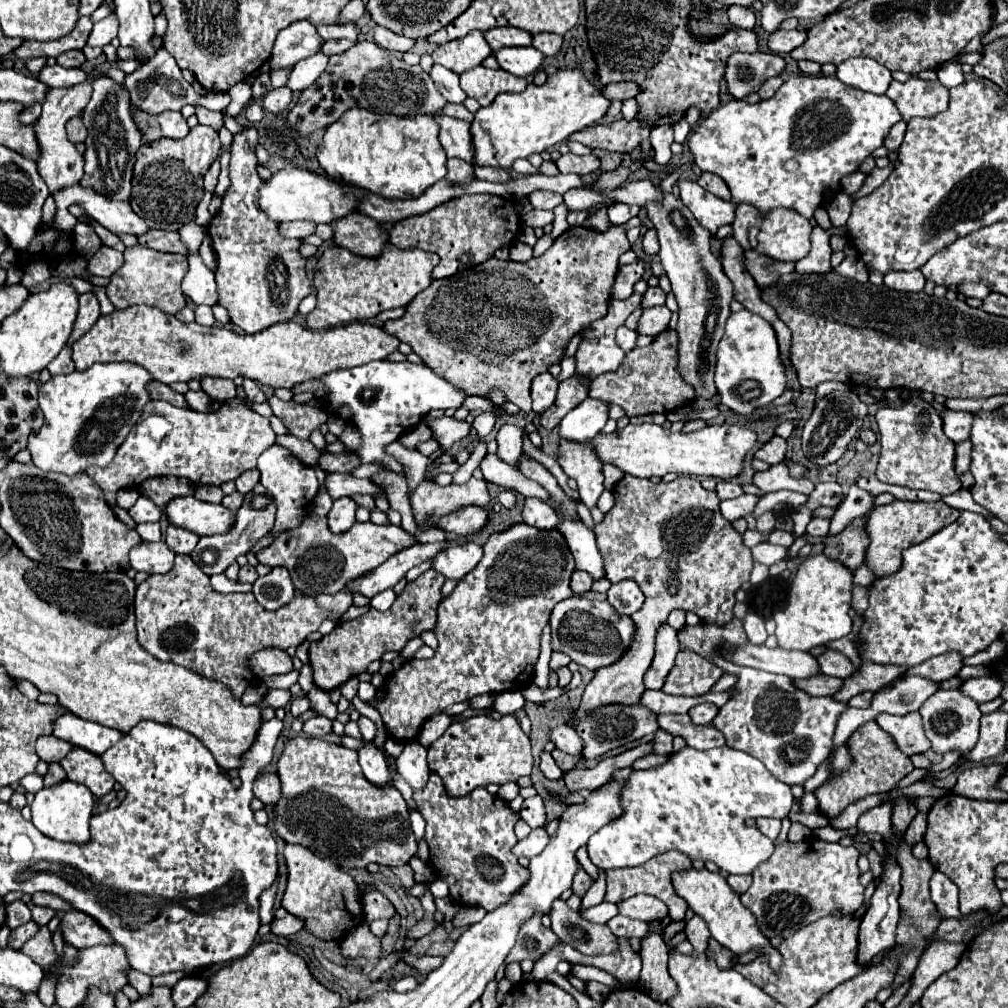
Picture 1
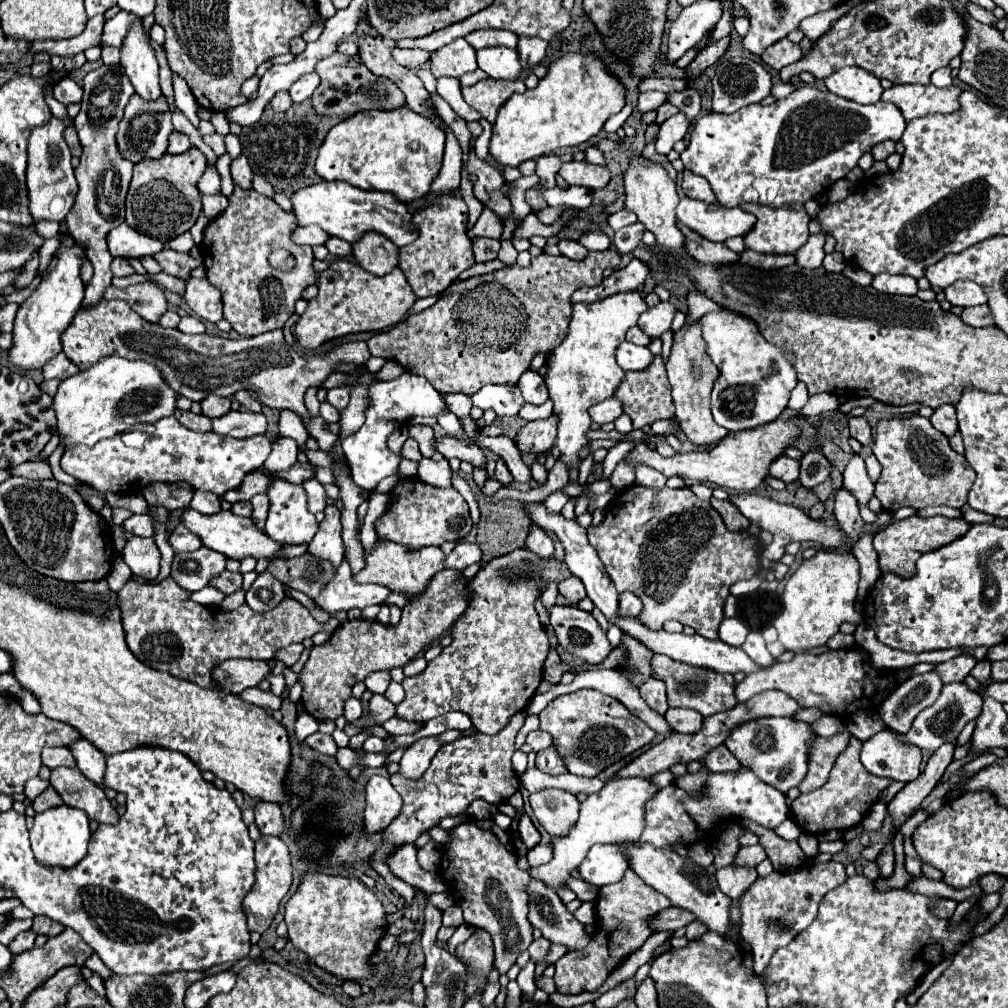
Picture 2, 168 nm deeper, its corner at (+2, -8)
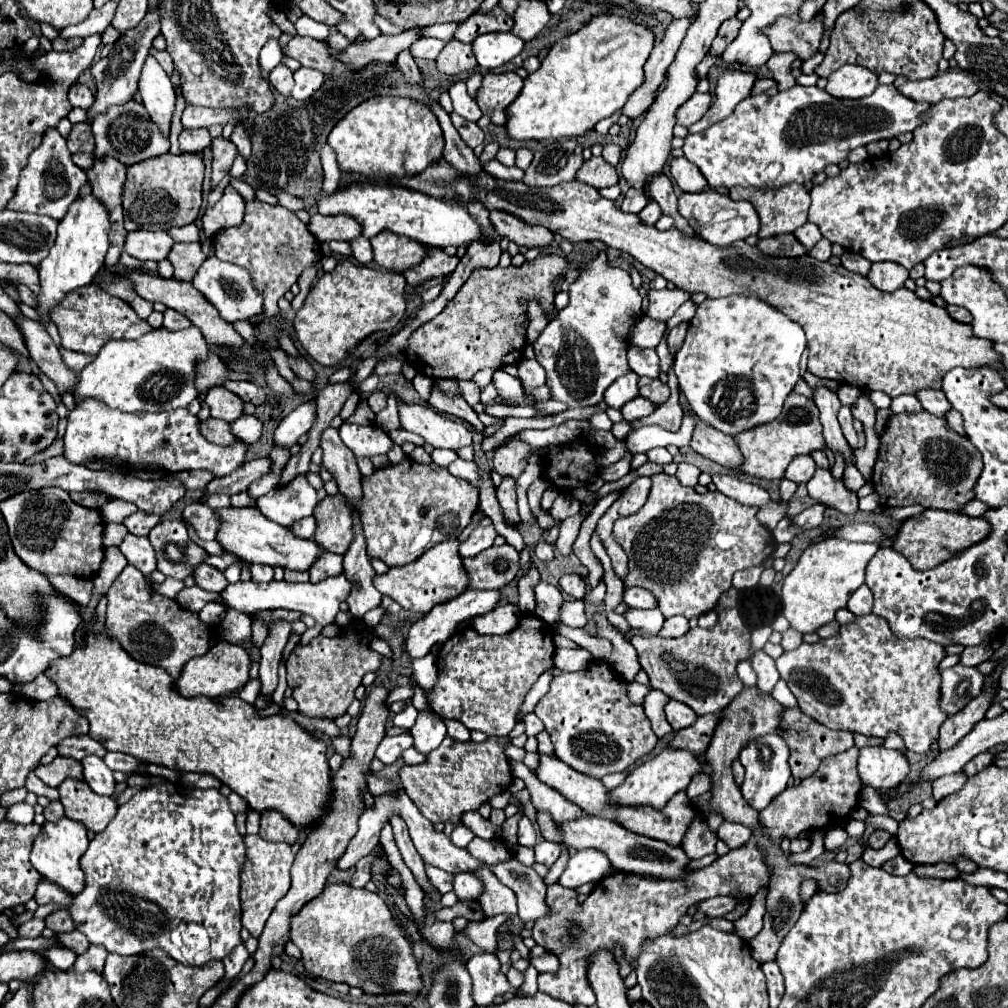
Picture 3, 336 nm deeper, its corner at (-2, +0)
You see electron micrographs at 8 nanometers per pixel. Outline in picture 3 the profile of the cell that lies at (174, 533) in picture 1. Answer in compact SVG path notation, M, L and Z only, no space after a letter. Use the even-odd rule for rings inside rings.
M202 503L186 505L186 509L182 511L182 521L188 523L196 531L196 535L204 541L212 541L216 537L218 525L220 525L216 511L212 511L210 507L206 507Z

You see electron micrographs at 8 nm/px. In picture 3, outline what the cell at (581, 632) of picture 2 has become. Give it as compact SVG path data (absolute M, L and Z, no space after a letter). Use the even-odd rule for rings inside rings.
M538 583L534 593L536 593L536 611L534 611L534 615L538 619L542 619L544 623L554 625L560 619L562 603L564 603L564 597L562 597L560 589L554 587L554 585L548 585L548 583Z

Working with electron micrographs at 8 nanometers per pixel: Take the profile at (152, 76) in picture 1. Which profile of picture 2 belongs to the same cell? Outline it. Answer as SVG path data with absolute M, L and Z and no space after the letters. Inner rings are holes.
M132 97L126 113L120 121L120 129L116 133L116 145L124 159L132 163L140 163L144 159L160 159L168 149L168 135L172 133L172 115L168 111L166 99L160 97L160 101L140 101L140 97Z

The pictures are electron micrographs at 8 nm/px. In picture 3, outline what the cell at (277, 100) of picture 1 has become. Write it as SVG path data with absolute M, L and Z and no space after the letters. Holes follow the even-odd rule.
M278 65L270 75L268 75L268 81L272 83L272 87L284 95L284 97L290 97L290 91L292 91L292 85L294 85L294 79L292 79L292 71L286 67L286 65Z

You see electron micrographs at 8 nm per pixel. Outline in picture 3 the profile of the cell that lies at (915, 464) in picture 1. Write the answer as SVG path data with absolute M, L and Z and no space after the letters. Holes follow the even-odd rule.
M898 413L892 415L888 421L886 431L880 435L880 451L874 465L872 485L874 491L880 495L880 507L904 507L912 503L922 503L924 507L932 509L946 509L956 511L966 501L974 499L972 487L980 477L982 461L978 449L968 441L968 437L960 437L956 431L948 429L948 423L932 413Z

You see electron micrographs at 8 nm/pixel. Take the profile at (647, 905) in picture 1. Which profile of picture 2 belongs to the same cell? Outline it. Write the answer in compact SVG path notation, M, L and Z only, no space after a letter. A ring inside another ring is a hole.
M670 907L664 913L660 913L660 917L656 917L656 921L652 921L652 925L656 925L656 931L664 931L664 929L680 929L686 927L694 921L696 917L692 917L692 913L688 913L686 909L680 907Z

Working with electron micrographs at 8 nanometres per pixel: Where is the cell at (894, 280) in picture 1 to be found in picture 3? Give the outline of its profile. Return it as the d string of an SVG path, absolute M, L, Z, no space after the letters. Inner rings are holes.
M872 263L872 269L868 273L868 279L872 281L872 285L882 291L896 291L904 287L908 277L910 277L910 271L896 263Z

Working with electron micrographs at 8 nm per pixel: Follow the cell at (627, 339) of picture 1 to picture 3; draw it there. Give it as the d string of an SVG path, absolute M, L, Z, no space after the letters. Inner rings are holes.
M630 345L628 347L628 365L636 375L642 375L642 377L654 379L660 375L656 349L636 349L636 345Z

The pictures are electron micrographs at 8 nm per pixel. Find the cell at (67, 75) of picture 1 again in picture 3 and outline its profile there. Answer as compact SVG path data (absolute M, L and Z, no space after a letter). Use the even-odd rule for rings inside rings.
M74 83L74 85L70 87L70 91L68 91L68 99L70 99L70 103L72 103L74 107L88 109L88 107L92 105L92 101L94 101L94 95L90 93L90 89L88 89L86 85Z

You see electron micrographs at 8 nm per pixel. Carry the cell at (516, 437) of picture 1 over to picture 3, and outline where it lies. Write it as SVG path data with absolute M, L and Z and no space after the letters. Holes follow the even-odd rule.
M502 477L502 483L496 489L496 495L498 495L498 501L502 505L504 517L510 521L510 525L518 523L520 517L518 517L518 509L516 509L516 479L514 477Z

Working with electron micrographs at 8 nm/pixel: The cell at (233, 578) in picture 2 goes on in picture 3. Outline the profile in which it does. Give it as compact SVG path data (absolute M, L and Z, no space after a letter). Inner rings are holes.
M208 563L198 565L194 569L194 579L196 579L196 585L202 587L202 589L206 589L206 591L218 591L218 593L222 593L230 585L228 579L224 577L224 573L220 569L208 565Z

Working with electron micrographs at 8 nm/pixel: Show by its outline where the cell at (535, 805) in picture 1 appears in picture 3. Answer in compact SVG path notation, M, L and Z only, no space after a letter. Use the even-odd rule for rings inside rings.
M522 817L518 823L518 843L534 847L536 843L536 827L528 817Z

